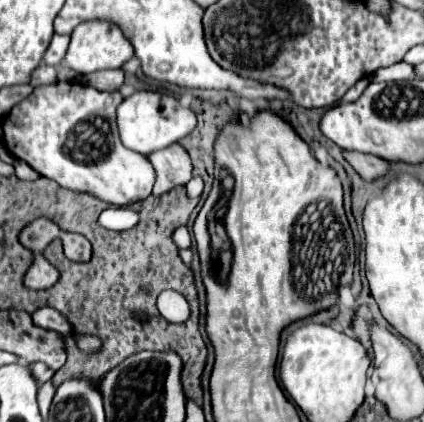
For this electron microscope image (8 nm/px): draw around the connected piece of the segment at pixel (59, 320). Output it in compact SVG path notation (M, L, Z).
M43 307L35 311L33 323L44 329L54 330L60 334L66 335L72 330L72 325L56 309Z

